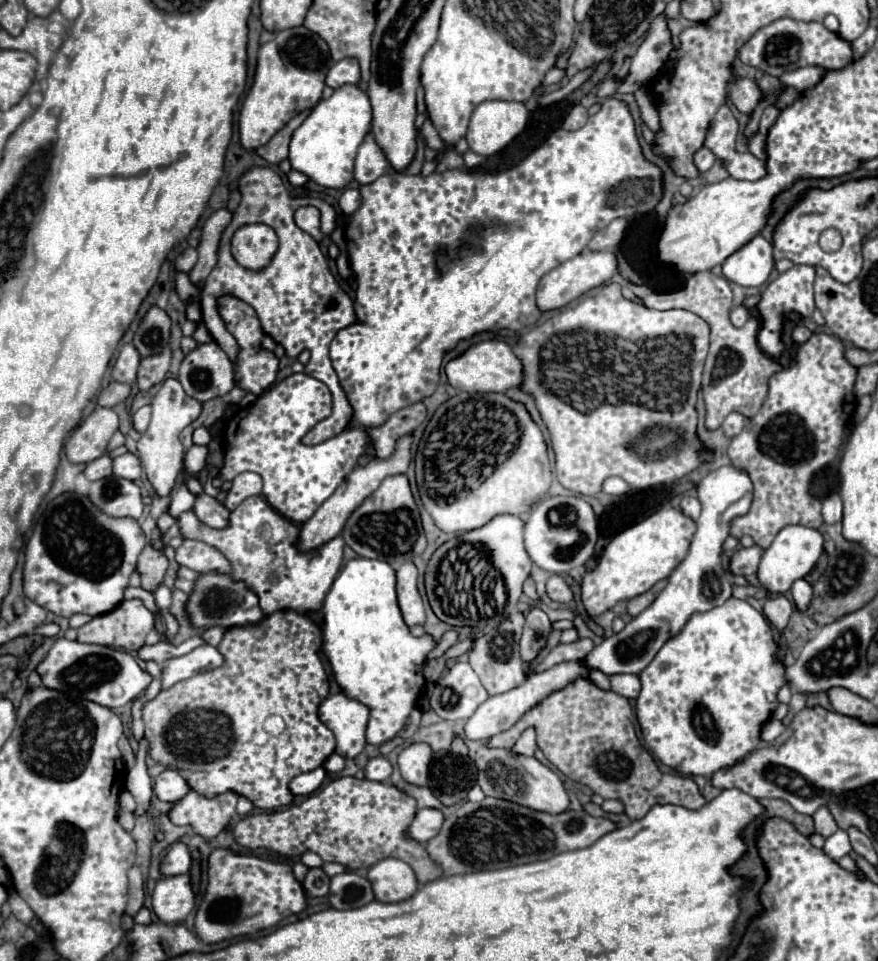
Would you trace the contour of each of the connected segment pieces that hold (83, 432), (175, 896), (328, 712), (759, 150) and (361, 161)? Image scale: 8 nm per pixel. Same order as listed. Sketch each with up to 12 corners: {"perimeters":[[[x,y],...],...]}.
{"perimeters":[[[97,406],[67,438],[69,462],[107,454],[119,428],[111,408]],[[189,874],[161,878],[155,916],[177,924],[195,906]],[[345,694],[327,696],[321,722],[335,752],[355,758],[365,748],[369,710]],[[755,134],[749,142],[749,152],[759,160],[767,158],[765,136]],[[369,132],[355,158],[355,180],[371,184],[389,166]]]}

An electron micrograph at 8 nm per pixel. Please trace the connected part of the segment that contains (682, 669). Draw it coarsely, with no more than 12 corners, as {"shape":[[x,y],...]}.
{"shape":[[693,614],[641,672],[653,754],[713,776],[761,742],[785,668],[765,616]]}

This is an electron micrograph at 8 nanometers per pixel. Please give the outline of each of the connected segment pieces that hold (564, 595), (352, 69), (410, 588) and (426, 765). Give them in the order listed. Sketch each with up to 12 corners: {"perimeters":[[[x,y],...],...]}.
{"perimeters":[[[561,576],[547,580],[547,596],[569,604],[573,592]],[[353,58],[335,62],[325,78],[329,88],[359,82]],[[405,562],[395,570],[397,600],[407,626],[423,624],[417,568]],[[409,744],[397,760],[403,778],[428,784],[433,751]]]}

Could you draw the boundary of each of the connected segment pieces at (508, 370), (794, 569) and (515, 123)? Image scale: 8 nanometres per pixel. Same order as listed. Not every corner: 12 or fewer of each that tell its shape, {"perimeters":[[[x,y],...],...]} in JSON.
{"perimeters":[[[500,339],[471,346],[445,366],[463,392],[507,392],[523,364]],[[785,526],[763,552],[757,578],[785,594],[823,554],[823,534]],[[521,102],[475,108],[467,142],[475,154],[503,150],[527,126]]]}

